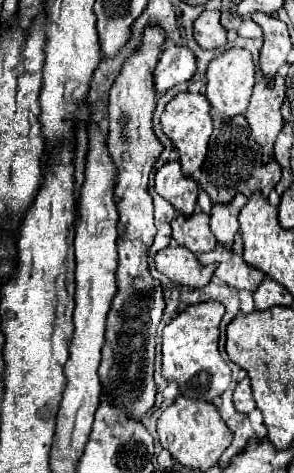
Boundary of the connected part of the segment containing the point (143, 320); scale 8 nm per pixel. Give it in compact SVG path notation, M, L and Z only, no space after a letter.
M147 26L141 36L141 50L133 54L133 58L125 60L117 82L109 90L109 136L107 146L113 162L117 164L117 186L115 186L115 202L119 208L117 222L117 250L119 250L119 268L117 268L117 294L113 298L109 316L107 316L107 332L103 346L103 360L99 366L99 378L103 388L107 388L115 400L115 404L123 406L133 418L141 418L155 404L155 332L161 320L165 300L159 280L155 280L149 272L147 252L155 238L153 224L153 200L147 192L149 172L163 152L163 144L153 132L153 112L157 104L157 94L165 94L175 84L191 80L197 70L197 60L193 50L185 50L185 46L165 44L165 34L157 30L157 26Z

